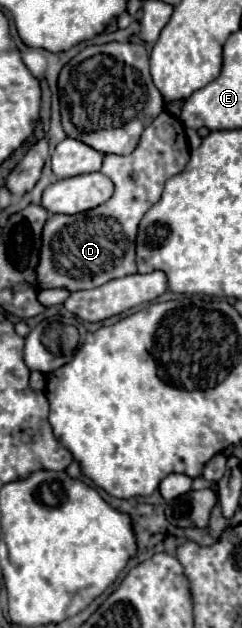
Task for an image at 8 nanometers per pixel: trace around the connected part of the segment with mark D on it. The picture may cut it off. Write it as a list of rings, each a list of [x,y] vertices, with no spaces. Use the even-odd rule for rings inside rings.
[[[163,110],[141,134],[141,140],[137,144],[137,148],[127,154],[127,156],[117,156],[117,154],[105,154],[103,158],[103,166],[101,172],[115,184],[115,192],[113,196],[87,212],[81,214],[73,214],[73,216],[61,216],[55,214],[49,218],[49,222],[45,224],[43,230],[43,246],[41,246],[41,262],[37,266],[37,276],[41,278],[41,288],[67,288],[71,292],[75,290],[89,290],[89,288],[97,288],[103,286],[109,280],[115,278],[123,278],[133,274],[135,268],[135,236],[137,236],[137,226],[143,218],[143,214],[161,198],[163,186],[165,182],[173,176],[179,174],[185,164],[189,162],[189,144],[187,144],[187,136],[185,136],[185,128],[183,122],[169,114],[167,110]]]

